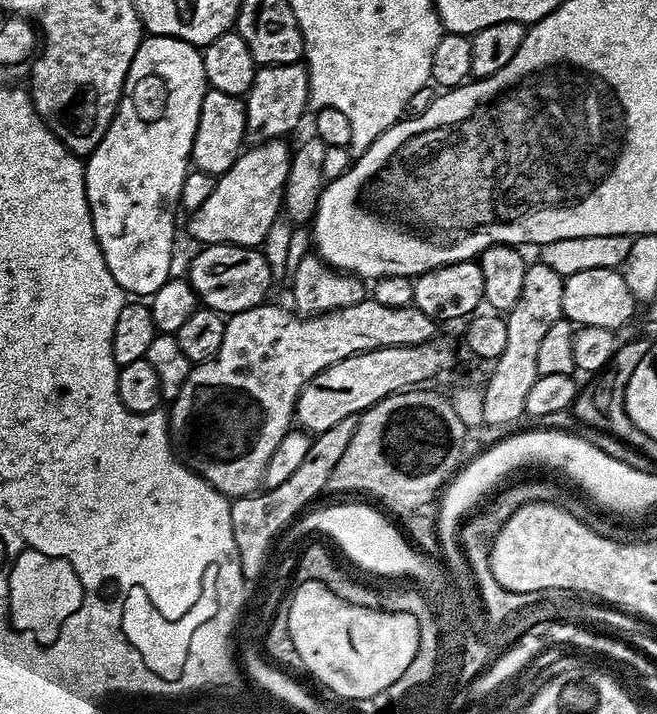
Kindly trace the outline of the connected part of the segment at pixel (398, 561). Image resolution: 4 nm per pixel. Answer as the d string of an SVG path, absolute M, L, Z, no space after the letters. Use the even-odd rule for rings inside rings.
M368 504L313 507L303 513L304 528L308 532L321 532L322 535L329 536L364 572L373 572L376 576L400 576L404 572L435 573L437 569L433 565L424 564L424 560L417 559L417 556L409 551L409 547L405 547L404 541L400 540L396 532L384 523L385 513L379 507Z

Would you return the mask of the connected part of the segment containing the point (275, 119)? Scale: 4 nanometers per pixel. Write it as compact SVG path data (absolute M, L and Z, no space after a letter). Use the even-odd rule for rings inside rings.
M303 63L299 64L265 64L263 66L257 67L256 77L252 83L252 89L248 91L246 97L246 103L244 109L248 117L246 118L246 130L244 131L244 139L249 145L255 146L257 144L264 144L268 140L278 140L287 137L289 134L287 132L292 132L300 124L300 119L304 116L304 111L309 111L310 105L308 102L308 95L310 94L310 78L308 77L308 69Z

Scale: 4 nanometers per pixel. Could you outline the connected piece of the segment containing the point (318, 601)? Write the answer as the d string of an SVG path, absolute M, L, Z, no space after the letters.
M304 580L295 585L296 604L292 604L292 636L298 637L298 647L300 652L306 654L308 665L316 671L316 676L324 676L327 684L331 684L332 688L349 696L368 696L368 693L385 688L389 685L389 681L397 682L402 678L402 674L406 672L406 668L412 666L415 660L416 652L421 644L420 629L421 624L416 621L409 612L385 612L383 608L363 608L362 606L350 606L350 602L338 599L328 591L325 584L316 583L313 580Z

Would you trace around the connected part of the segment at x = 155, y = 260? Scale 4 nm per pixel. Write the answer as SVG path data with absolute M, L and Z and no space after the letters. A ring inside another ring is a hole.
M145 35L141 39L138 50L134 54L134 62L130 62L130 70L126 74L124 93L120 96L120 105L116 107L114 118L98 146L89 152L84 165L84 185L86 186L86 198L92 215L94 234L100 243L102 254L106 258L106 266L110 274L114 274L114 282L124 289L125 293L134 295L136 298L151 298L154 293L173 275L172 251L176 248L176 212L180 208L180 195L182 194L182 182L186 182L190 171L192 158L192 143L194 134L198 130L198 114L202 110L202 98L208 92L208 79L204 69L204 58L201 49L195 44L179 40L173 36L150 36Z

